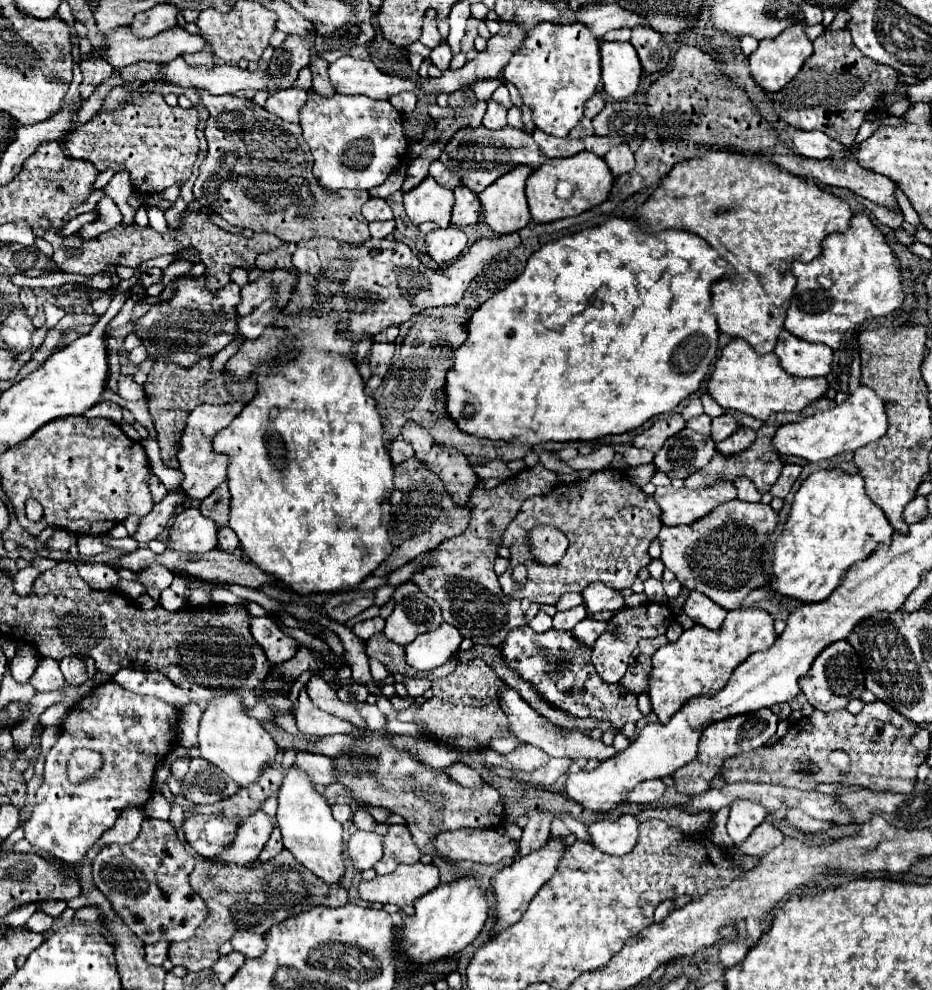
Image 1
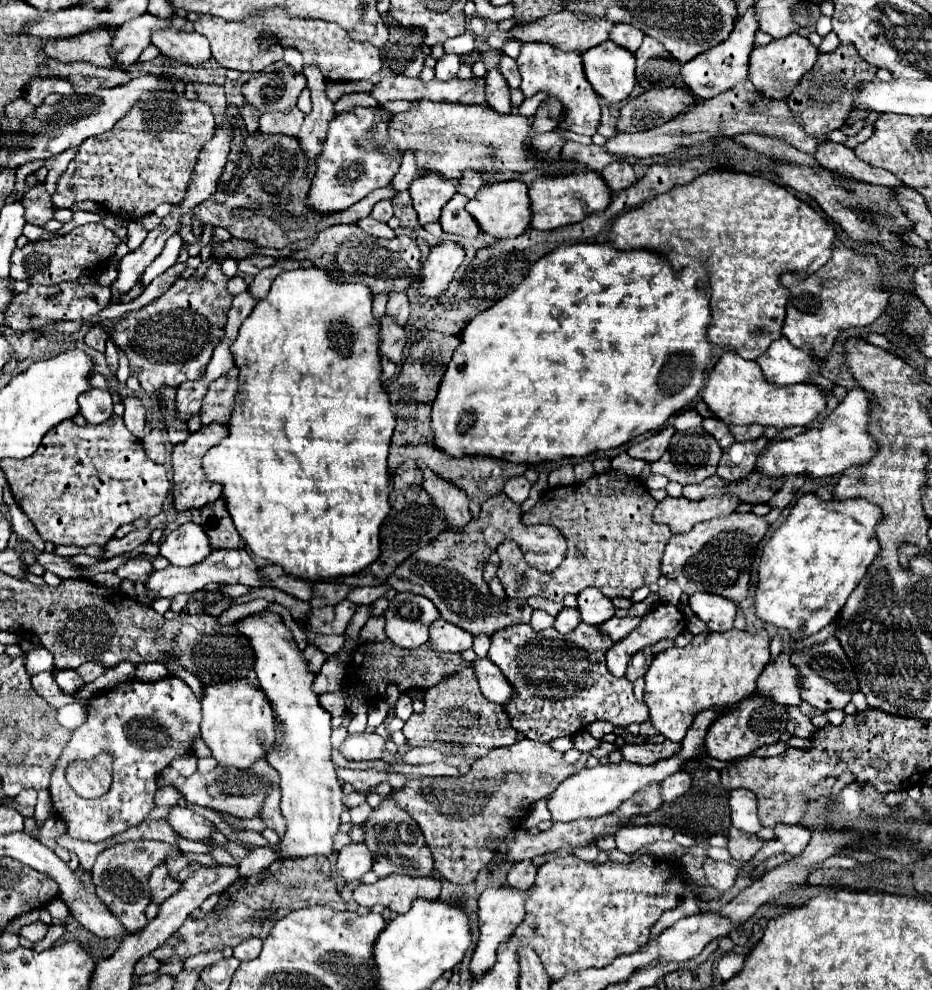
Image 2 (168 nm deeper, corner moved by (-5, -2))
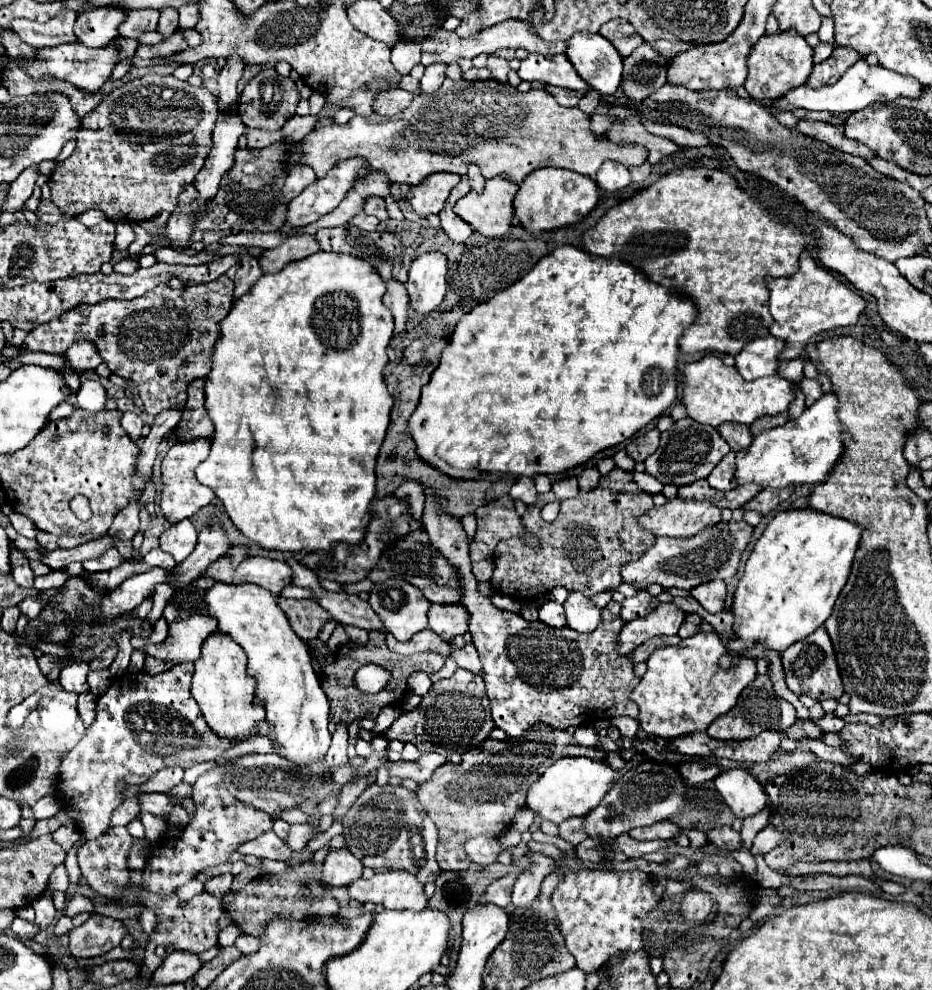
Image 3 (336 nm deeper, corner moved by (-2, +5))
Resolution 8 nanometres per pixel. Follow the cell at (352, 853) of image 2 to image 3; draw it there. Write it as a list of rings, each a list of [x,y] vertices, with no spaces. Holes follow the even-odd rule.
[[[334,849],[326,855],[322,867],[322,883],[328,887],[346,887],[362,875],[362,861],[348,849]]]

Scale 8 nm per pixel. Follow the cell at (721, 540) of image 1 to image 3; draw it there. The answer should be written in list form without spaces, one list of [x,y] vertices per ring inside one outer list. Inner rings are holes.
[[[744,521],[728,523],[730,529],[722,529],[720,525],[708,527],[702,533],[690,539],[674,539],[674,537],[656,537],[654,545],[636,561],[630,561],[622,567],[622,581],[630,583],[638,589],[646,589],[654,583],[662,585],[664,589],[678,587],[678,589],[692,589],[704,581],[712,579],[732,579],[740,565],[740,557],[750,543],[752,527]]]

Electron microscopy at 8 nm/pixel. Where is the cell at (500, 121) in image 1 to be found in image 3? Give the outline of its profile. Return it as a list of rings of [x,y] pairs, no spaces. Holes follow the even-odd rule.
[[[490,55],[490,57],[488,57],[488,69],[492,71],[492,77],[494,77],[496,81],[502,81],[502,83],[508,81],[510,65],[508,65],[506,59],[502,59],[502,57],[498,57],[498,55]]]

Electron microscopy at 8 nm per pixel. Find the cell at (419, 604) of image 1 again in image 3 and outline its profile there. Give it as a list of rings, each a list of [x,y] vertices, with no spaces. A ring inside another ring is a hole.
[[[390,579],[390,581],[374,583],[374,589],[370,591],[368,603],[378,613],[378,617],[382,619],[386,631],[392,633],[398,641],[408,641],[414,633],[428,627],[426,613],[430,609],[430,601],[426,601],[426,597],[422,595],[422,591],[418,587],[414,587],[402,579]]]

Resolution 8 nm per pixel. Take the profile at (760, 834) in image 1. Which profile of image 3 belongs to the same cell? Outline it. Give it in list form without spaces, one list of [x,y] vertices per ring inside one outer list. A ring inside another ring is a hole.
[[[718,827],[706,833],[708,843],[722,847],[724,851],[736,851],[740,847],[740,833],[734,831],[732,827]]]

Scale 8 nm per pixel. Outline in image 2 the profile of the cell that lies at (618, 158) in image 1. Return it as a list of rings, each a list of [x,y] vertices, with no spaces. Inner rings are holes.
[[[615,160],[613,164],[607,164],[601,172],[601,176],[605,178],[607,186],[613,190],[613,192],[619,192],[623,188],[629,188],[637,176],[635,176],[635,170],[633,170],[633,164],[629,164],[627,160]]]

